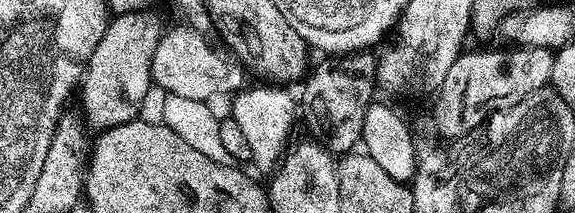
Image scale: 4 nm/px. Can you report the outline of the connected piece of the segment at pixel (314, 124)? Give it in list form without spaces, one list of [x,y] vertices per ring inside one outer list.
[[[364,51],[322,58],[315,68],[313,65],[301,85],[301,123],[303,120],[307,130],[314,135],[311,137],[331,154],[345,154],[359,147],[366,107],[372,102],[370,95],[376,92],[376,60],[370,55],[369,51]]]

